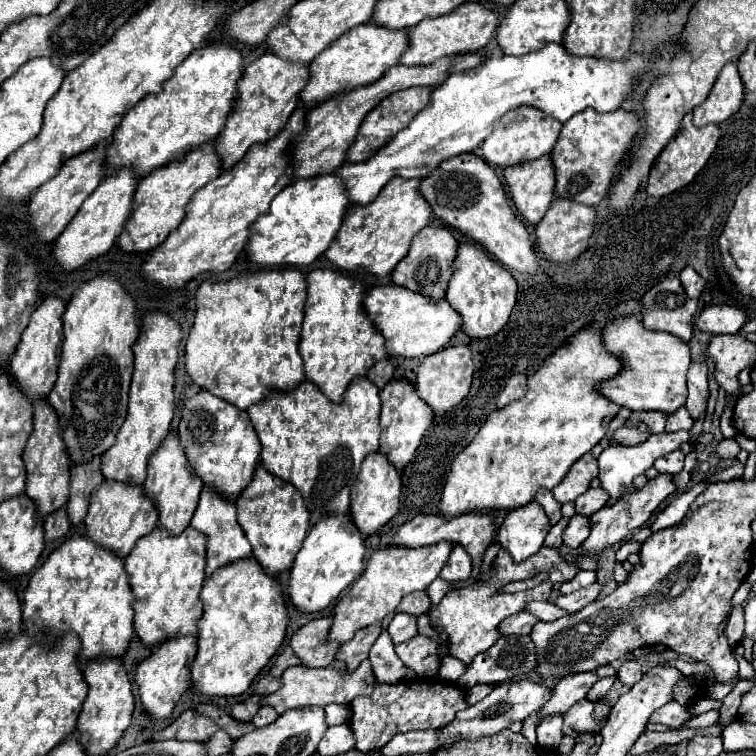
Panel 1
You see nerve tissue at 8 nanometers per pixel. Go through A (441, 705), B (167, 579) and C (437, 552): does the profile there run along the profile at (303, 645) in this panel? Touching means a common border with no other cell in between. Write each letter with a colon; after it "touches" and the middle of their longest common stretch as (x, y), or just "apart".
A: apart
B: apart
C: touches (329, 633)

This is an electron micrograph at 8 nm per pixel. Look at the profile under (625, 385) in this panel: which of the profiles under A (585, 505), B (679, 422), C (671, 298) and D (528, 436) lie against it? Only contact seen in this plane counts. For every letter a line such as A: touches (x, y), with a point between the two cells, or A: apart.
A: apart
B: touches (676, 409)
C: touches (660, 331)
D: touches (611, 376)

